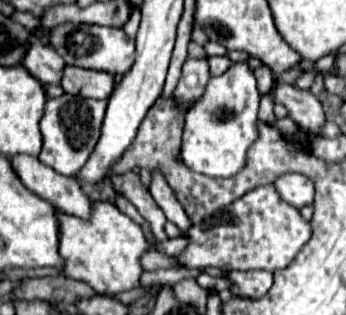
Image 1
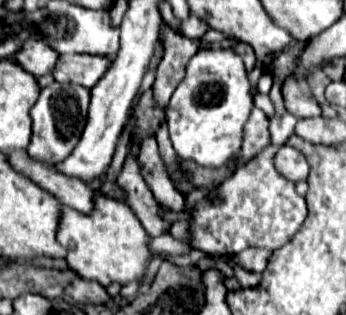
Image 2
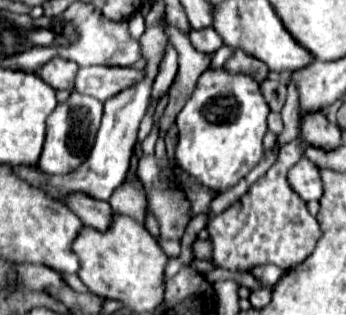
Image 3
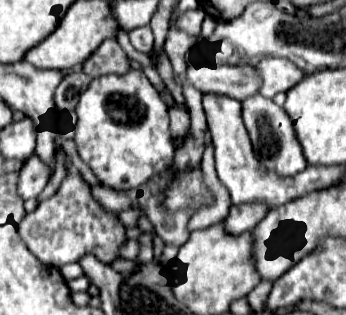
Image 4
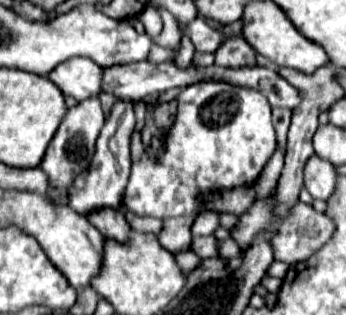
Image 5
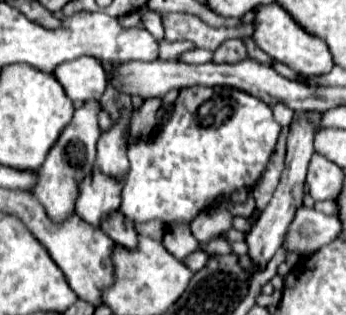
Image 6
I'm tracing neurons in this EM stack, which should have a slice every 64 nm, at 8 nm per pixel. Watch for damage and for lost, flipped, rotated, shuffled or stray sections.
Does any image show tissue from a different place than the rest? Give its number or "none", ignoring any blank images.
none

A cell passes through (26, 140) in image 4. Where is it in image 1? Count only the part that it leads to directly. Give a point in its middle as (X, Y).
(304, 108)

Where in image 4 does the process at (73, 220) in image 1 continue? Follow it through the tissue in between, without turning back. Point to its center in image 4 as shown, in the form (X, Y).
(211, 271)

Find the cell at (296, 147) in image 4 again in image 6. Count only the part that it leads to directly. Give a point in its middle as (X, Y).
(73, 160)

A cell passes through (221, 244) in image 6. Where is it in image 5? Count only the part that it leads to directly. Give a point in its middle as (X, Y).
(205, 247)

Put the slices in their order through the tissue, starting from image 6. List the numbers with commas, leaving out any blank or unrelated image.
6, 5, 4, 3, 2, 1

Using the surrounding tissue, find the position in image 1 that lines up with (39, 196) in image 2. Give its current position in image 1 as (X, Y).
(48, 207)

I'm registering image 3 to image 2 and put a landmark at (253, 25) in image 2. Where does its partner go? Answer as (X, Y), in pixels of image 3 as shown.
(268, 44)

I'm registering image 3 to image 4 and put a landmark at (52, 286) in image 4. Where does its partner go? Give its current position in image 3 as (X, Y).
(293, 286)

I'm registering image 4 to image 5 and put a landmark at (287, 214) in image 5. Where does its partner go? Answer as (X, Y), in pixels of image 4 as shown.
(58, 214)

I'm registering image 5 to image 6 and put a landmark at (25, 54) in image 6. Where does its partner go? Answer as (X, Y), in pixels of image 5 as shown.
(25, 54)

